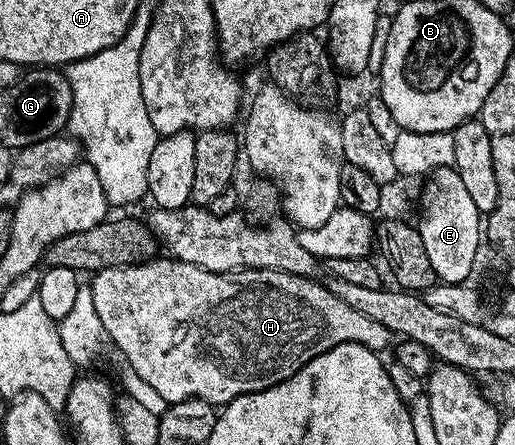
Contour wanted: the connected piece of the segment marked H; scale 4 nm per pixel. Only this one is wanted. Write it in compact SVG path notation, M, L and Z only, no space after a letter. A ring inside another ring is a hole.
M154 257L148 263L132 263L126 267L105 267L92 276L91 290L95 301L95 313L99 313L99 321L103 321L103 329L108 342L110 344L113 342L121 350L121 355L125 358L124 362L127 366L135 373L139 373L139 377L143 377L143 381L147 381L147 385L151 385L151 389L155 389L155 393L159 393L159 397L163 397L163 401L167 401L171 405L174 403L188 404L190 401L194 401L193 399L202 399L200 402L205 405L224 405L240 395L262 391L287 381L287 377L299 373L299 369L303 369L303 365L307 365L307 361L319 357L319 353L327 353L327 349L335 349L335 345L358 343L367 349L381 353L384 352L383 349L389 342L391 342L390 344L394 342L395 336L392 331L387 329L387 325L379 325L379 321L374 321L372 317L366 317L364 313L359 313L359 309L351 309L351 305L347 305L347 301L339 301L339 297L335 297L335 293L331 293L324 282L317 283L316 278L304 279L282 271L215 273L190 263L176 262L169 257L161 258Z

